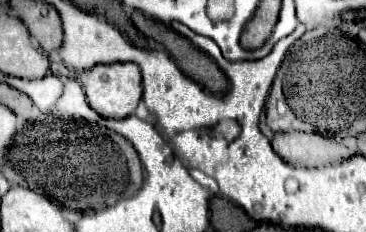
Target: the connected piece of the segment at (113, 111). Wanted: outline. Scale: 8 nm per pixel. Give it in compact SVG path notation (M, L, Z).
M115 62L115 64L97 64L89 70L77 72L81 86L85 88L89 106L103 118L127 118L135 112L141 100L141 72L133 62Z

